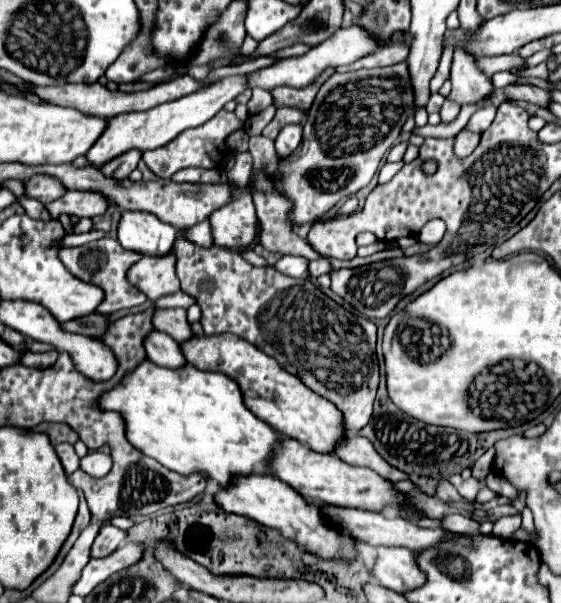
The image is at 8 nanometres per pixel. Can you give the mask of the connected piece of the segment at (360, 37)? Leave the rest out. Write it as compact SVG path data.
M350 26L350 28L340 28L334 36L330 36L328 40L324 40L322 44L314 46L308 54L304 56L296 56L296 58L284 58L284 60L278 60L274 66L270 68L264 68L264 70L258 70L258 72L252 72L250 74L250 86L252 88L264 88L264 90L270 90L270 88L276 88L276 86L292 86L292 88L304 88L308 86L318 74L322 74L328 66L342 66L342 64L352 64L356 62L358 58L370 54L370 52L376 52L380 50L382 46L378 46L378 40L372 38L364 28L360 26Z

